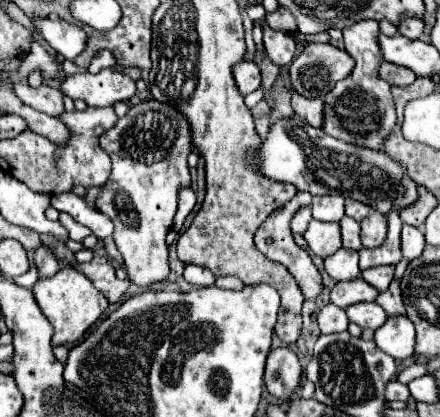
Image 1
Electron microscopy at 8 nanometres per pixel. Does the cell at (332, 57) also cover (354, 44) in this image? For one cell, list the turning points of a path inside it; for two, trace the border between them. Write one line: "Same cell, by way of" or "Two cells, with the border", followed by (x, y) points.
Two cells, with the border (323, 98), (335, 87), (337, 82), (350, 76), (355, 67), (355, 61), (345, 50)

